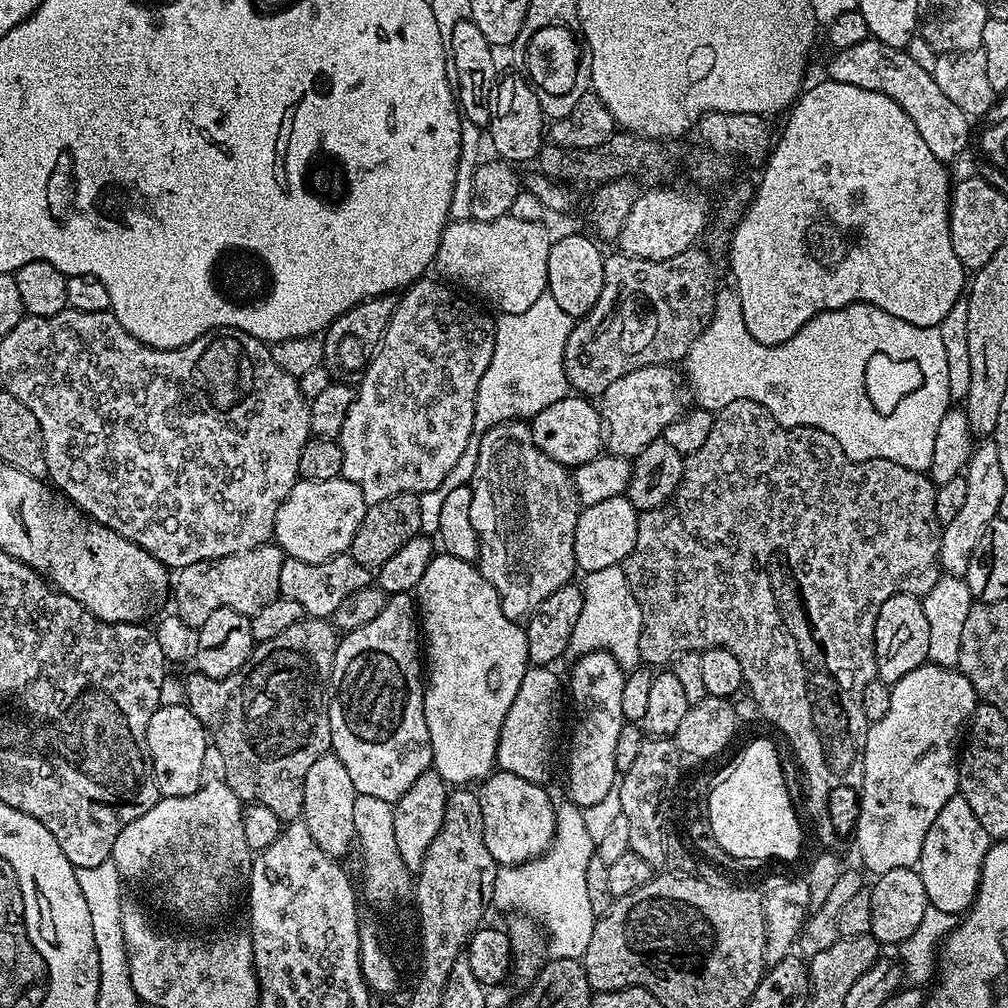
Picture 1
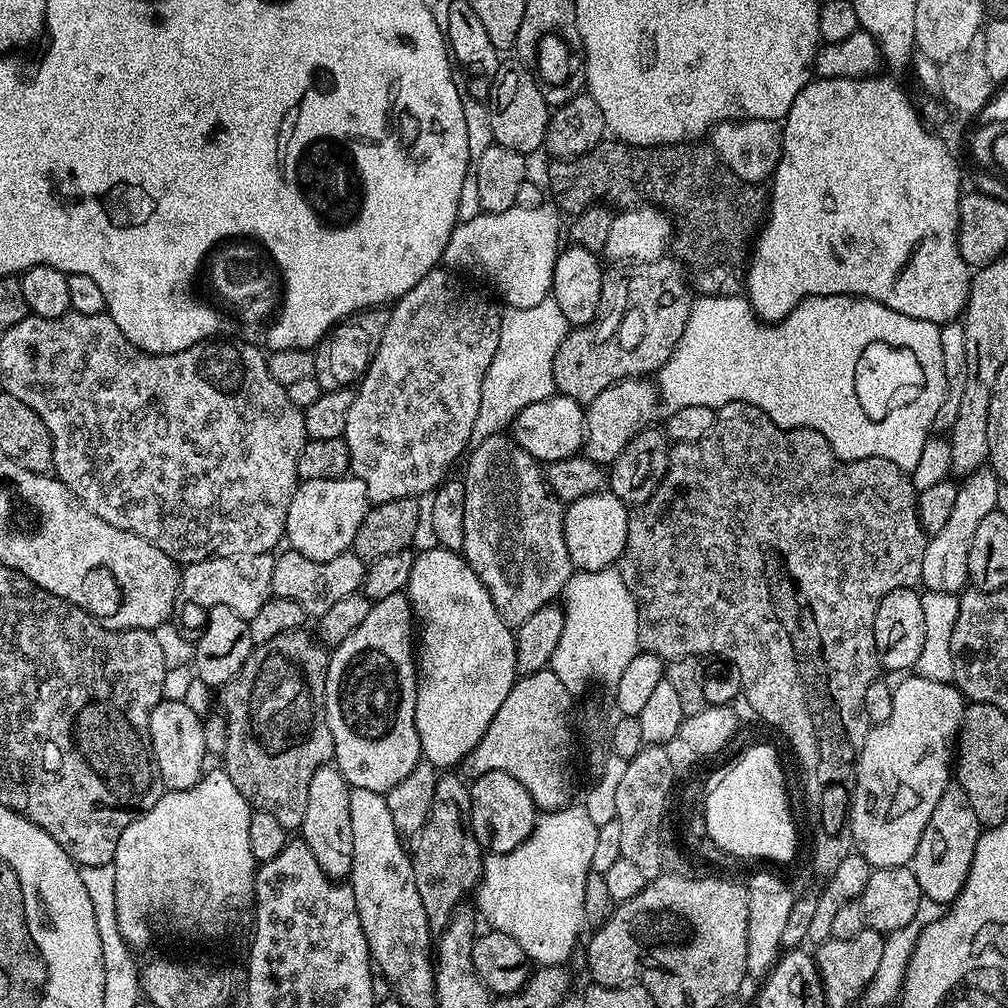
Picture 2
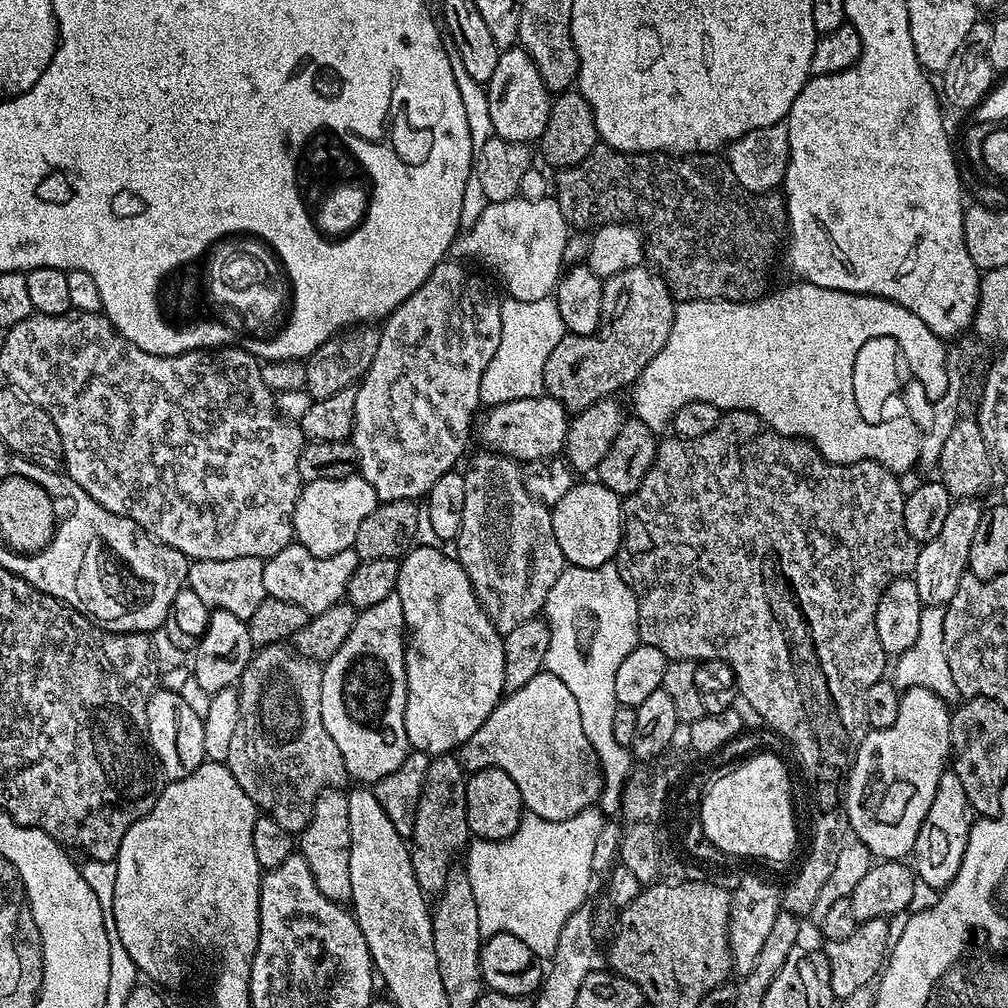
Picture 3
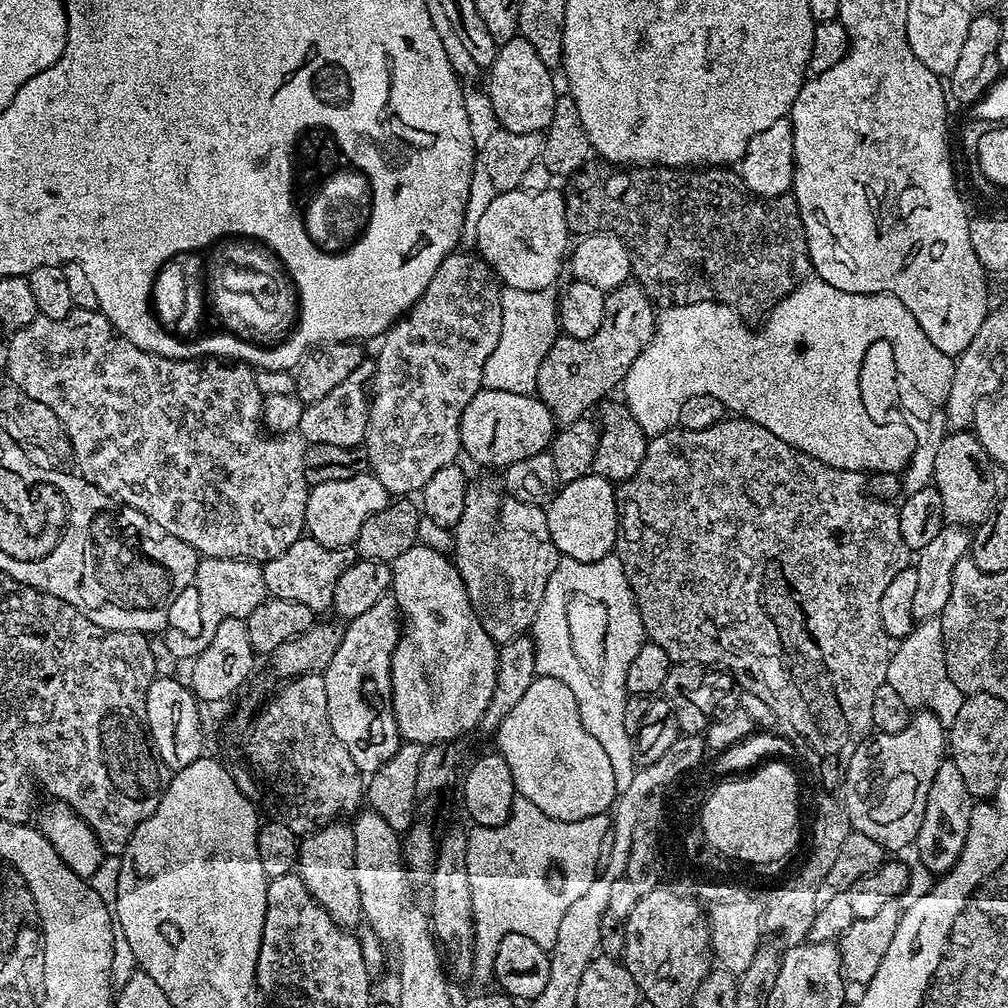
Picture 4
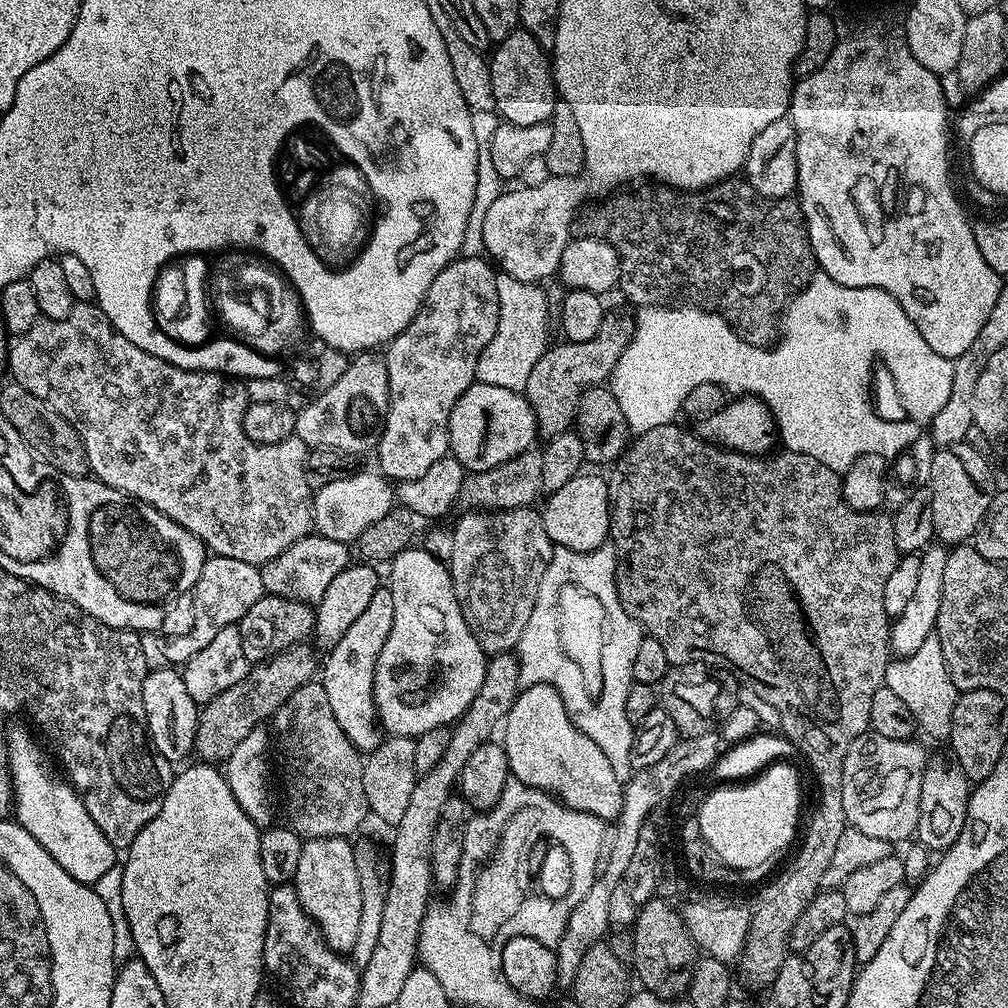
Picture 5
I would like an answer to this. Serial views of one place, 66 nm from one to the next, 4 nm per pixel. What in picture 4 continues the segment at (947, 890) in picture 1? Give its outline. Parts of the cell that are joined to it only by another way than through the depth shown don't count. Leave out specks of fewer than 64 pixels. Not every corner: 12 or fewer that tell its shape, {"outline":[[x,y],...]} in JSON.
{"outline":[[950,758],[938,766],[914,841],[928,872],[952,869],[974,797]]}

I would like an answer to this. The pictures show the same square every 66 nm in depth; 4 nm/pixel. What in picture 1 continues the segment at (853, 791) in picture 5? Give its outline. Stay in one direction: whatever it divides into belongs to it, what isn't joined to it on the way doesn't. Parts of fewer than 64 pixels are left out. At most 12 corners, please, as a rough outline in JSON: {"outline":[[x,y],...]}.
{"outline":[[931,662],[868,726],[854,829],[872,874],[919,865],[978,703]]}

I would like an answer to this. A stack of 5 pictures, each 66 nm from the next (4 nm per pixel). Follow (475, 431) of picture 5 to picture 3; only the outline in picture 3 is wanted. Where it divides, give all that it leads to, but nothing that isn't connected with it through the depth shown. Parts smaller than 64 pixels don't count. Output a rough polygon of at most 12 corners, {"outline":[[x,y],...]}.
{"outline":[[550,395],[495,404],[478,420],[489,452],[563,453],[570,413]]}

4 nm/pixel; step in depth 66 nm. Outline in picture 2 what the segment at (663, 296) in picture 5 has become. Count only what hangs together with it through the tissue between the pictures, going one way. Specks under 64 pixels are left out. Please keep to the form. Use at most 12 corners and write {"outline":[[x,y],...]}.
{"outline":[[605,138],[556,158],[546,188],[575,218],[677,221],[674,256],[700,296],[745,287],[766,192],[707,143]]}

